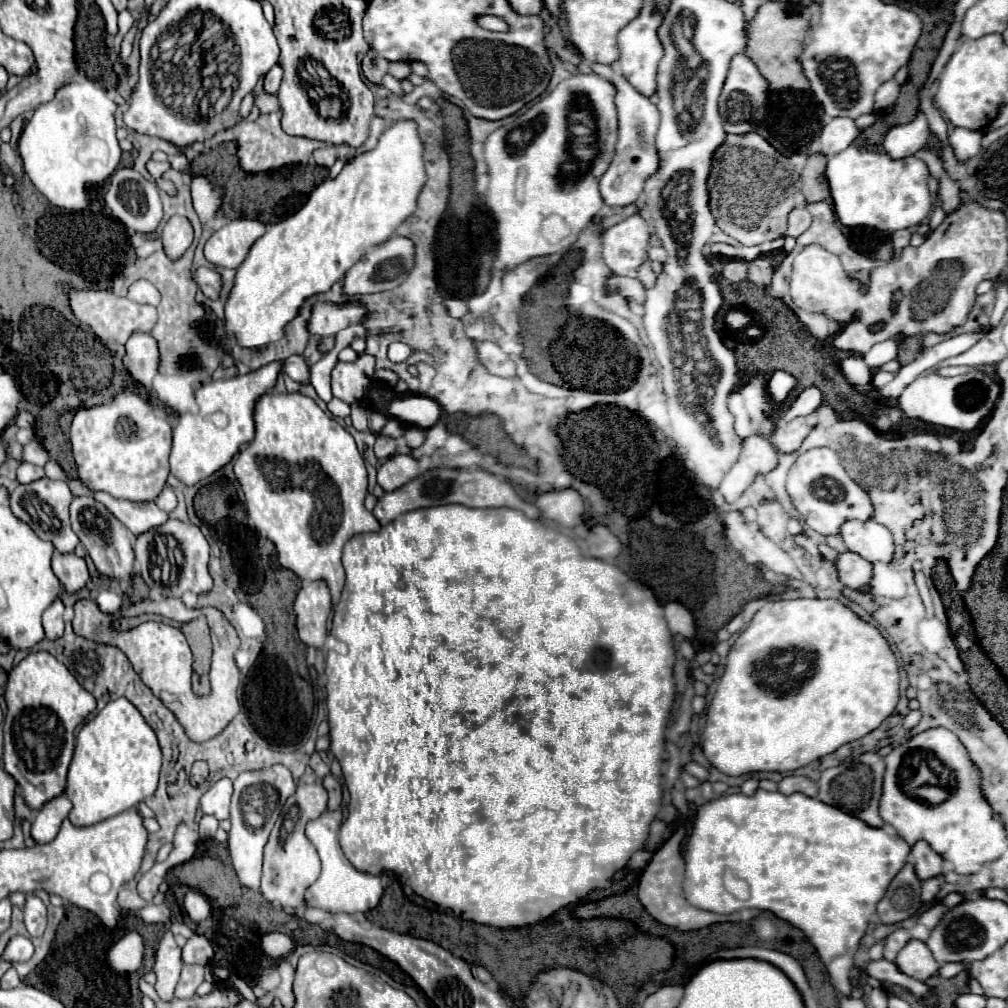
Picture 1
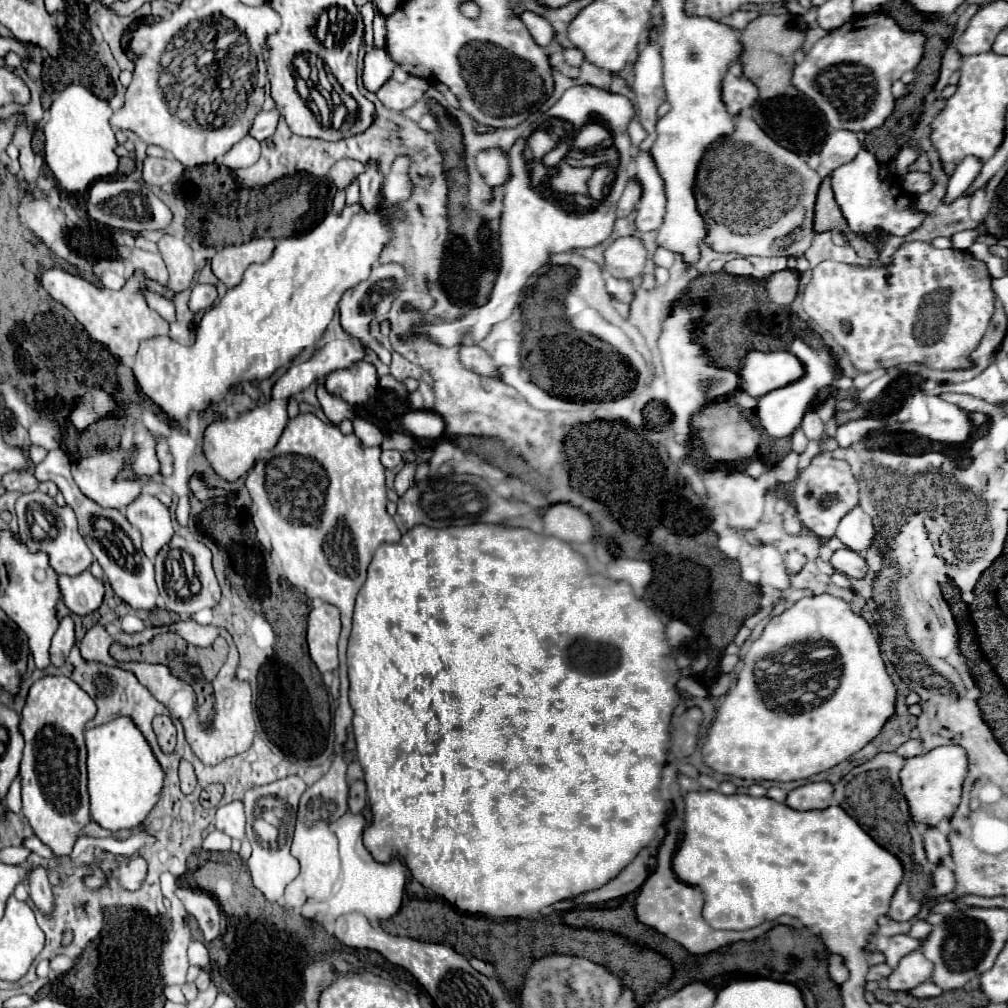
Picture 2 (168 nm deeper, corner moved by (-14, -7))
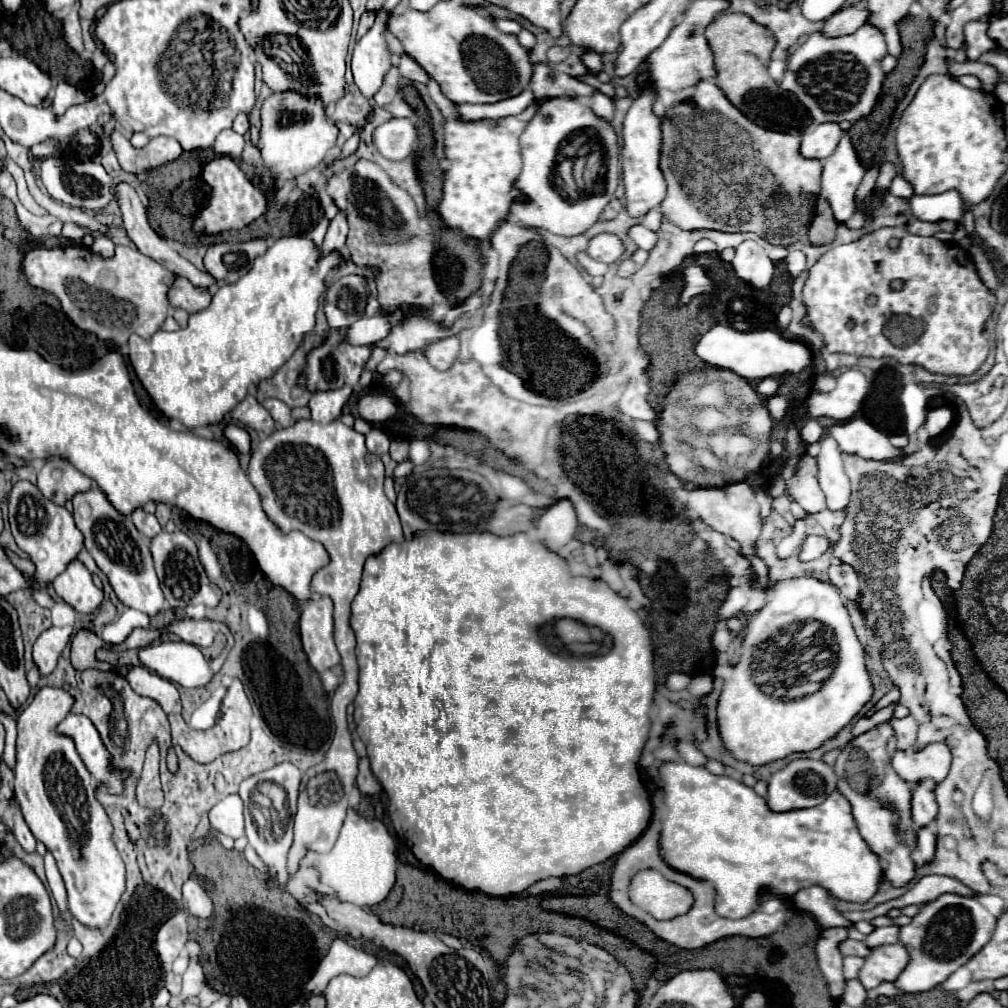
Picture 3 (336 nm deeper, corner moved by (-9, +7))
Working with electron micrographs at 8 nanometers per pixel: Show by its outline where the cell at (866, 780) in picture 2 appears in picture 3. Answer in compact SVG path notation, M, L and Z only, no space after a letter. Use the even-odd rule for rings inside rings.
M880 723L876 727L872 727L870 731L854 737L838 755L836 759L836 765L834 765L834 771L840 779L840 785L838 785L838 791L850 801L852 805L852 815L854 815L854 821L858 825L858 831L860 835L864 837L864 841L868 843L868 847L880 857L880 863L882 863L882 869L886 873L886 879L892 883L892 885L906 885L912 877L914 877L914 869L916 869L916 863L912 861L910 857L910 847L914 847L916 843L916 823L912 819L912 813L910 813L910 797L912 797L912 787L902 781L894 769L892 769L892 755L896 751L896 735L890 727L890 723Z

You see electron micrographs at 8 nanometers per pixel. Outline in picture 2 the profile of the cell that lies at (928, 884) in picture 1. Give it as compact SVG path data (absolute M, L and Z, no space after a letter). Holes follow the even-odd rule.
M943 861L941 865L937 865L937 869L933 871L933 885L935 885L935 891L939 895L953 893L953 889L955 889L955 875L953 875L951 861Z

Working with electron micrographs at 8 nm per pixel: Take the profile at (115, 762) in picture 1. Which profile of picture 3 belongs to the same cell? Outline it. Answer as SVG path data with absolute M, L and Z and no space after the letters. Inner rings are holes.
M66 715L66 719L56 727L60 735L66 735L74 741L78 755L82 757L86 769L98 783L106 783L112 793L122 791L122 783L126 773L114 771L110 765L110 753L102 745L98 731L94 729L92 721L86 715Z

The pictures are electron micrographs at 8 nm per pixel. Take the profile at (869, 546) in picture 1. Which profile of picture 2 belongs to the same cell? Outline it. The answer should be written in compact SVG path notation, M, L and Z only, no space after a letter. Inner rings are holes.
M857 507L855 511L847 513L839 527L837 527L837 535L835 535L845 547L857 551L857 553L865 553L871 549L873 539L875 539L875 525L873 519L861 509Z

